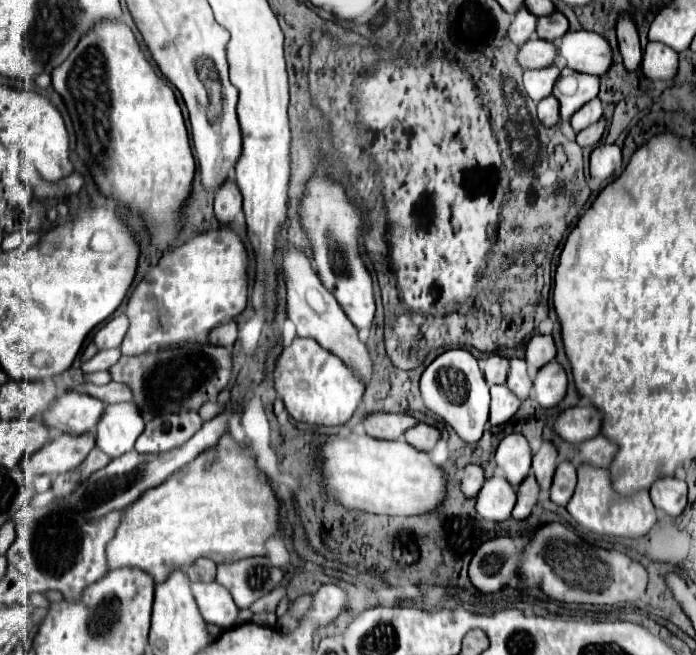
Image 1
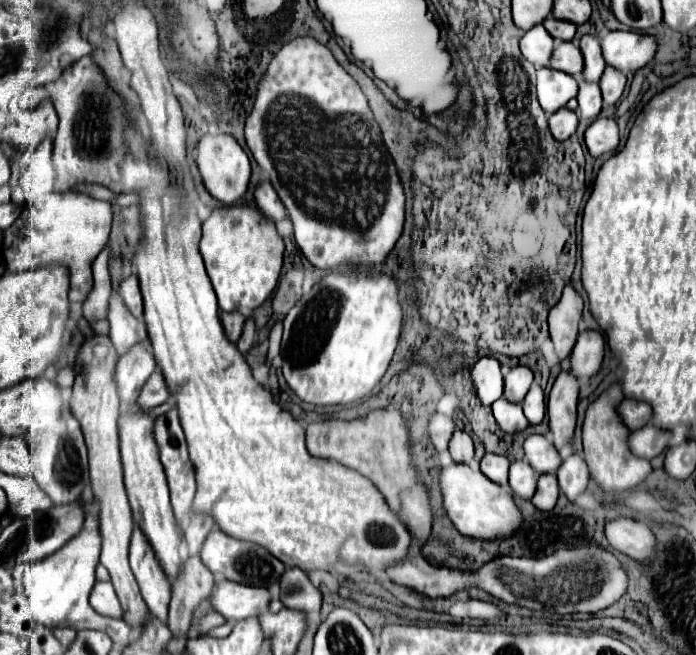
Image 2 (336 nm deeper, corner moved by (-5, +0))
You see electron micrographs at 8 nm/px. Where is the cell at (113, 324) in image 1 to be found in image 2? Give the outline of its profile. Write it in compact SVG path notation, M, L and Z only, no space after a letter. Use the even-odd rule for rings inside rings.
M132 274L128 276L126 280L122 280L120 284L120 292L124 296L124 302L128 302L128 308L130 312L136 316L136 318L142 318L142 294L140 294L140 284L138 284L138 276Z

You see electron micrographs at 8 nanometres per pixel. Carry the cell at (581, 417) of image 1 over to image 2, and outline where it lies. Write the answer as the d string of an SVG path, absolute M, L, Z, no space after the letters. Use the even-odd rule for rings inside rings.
M626 398L620 404L618 412L630 430L638 430L652 420L652 406L648 402L640 402L640 400L632 400L632 398Z

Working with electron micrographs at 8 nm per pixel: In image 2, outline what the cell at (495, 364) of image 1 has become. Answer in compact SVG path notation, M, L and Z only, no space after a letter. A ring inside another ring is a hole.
M514 366L504 378L504 398L508 402L520 404L528 394L532 380L534 380L534 374L528 366Z

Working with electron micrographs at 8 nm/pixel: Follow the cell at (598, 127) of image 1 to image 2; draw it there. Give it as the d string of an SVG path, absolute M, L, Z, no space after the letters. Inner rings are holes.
M606 66L602 78L600 78L600 90L602 90L602 100L606 106L612 106L620 100L622 92L624 92L624 86L626 86L626 76L612 68L612 66Z

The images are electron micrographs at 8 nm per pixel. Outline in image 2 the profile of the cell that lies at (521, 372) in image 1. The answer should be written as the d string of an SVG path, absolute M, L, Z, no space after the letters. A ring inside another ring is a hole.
M536 382L532 384L530 392L526 394L522 402L522 408L530 424L540 424L546 418L546 398L544 398L544 390L540 388L540 384Z

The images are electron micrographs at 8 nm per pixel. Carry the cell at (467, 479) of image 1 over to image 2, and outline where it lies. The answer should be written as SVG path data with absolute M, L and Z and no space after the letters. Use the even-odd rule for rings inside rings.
M486 454L480 462L480 470L484 472L484 476L488 476L492 482L506 486L508 484L508 458L506 456L498 456L498 454Z

